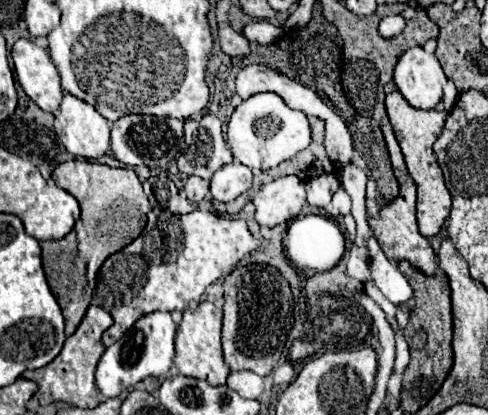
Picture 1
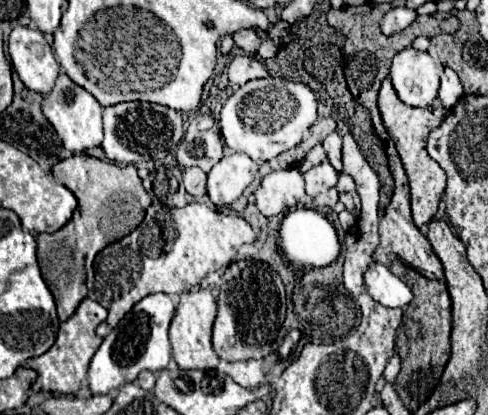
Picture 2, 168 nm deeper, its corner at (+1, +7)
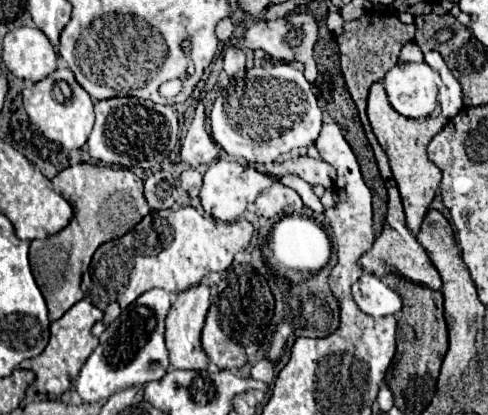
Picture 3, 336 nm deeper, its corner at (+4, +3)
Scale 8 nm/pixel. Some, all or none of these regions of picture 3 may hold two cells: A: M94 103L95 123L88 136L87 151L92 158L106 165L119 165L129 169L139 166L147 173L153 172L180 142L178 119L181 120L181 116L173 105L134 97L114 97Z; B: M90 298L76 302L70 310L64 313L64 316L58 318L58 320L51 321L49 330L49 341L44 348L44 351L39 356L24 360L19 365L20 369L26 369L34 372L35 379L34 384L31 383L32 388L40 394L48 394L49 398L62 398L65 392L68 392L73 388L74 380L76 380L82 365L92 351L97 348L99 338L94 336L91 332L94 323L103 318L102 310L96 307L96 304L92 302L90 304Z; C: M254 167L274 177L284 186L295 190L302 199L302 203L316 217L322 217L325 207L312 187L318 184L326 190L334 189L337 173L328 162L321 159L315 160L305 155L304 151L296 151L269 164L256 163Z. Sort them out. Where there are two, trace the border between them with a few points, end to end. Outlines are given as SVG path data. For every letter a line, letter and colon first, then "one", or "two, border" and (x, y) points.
A: one
B: one
C: two, border (277, 179), (284, 174), (295, 174), (312, 186)

